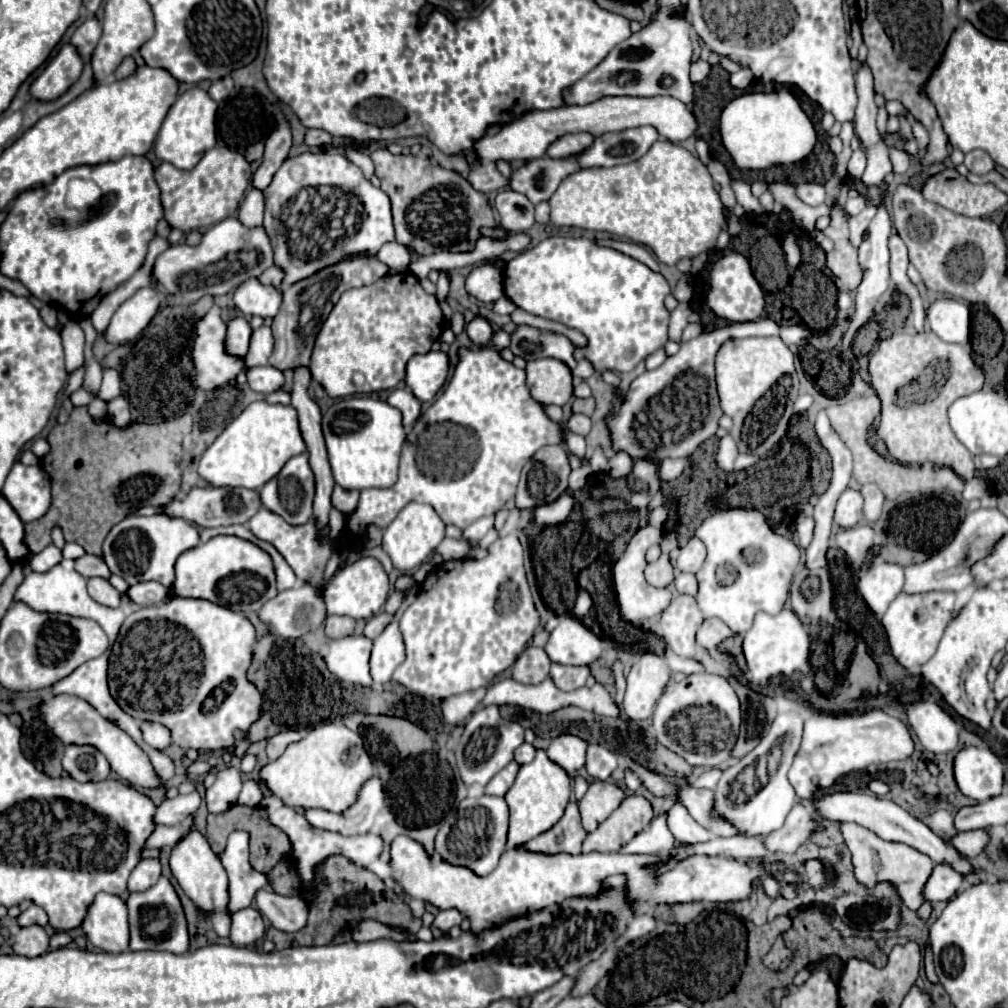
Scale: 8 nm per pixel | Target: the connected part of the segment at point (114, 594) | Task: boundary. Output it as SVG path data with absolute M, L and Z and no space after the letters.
M89 578L87 580L87 588L89 588L89 596L93 600L97 600L103 606L111 606L117 608L121 604L121 594L109 584L109 580L103 578Z

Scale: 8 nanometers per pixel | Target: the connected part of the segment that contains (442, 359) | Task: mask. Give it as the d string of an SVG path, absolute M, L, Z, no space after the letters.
M445 352L417 354L407 364L407 386L421 402L431 402L449 376L449 356Z

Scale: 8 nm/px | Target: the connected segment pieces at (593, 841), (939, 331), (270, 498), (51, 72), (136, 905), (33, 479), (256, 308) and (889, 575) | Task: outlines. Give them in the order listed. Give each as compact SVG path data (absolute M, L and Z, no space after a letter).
M627 796L619 810L599 826L599 830L587 834L583 852L617 852L623 844L631 842L653 820L653 806L643 796Z
M941 298L927 310L931 330L945 342L969 344L971 336L971 306L963 300Z
M309 452L293 456L283 466L283 470L263 486L259 494L265 508L275 510L275 514L287 518L287 522L291 522L293 526L307 522L309 516L313 516L313 496L315 496L315 478L309 466Z
M71 42L63 44L61 50L57 52L57 56L53 56L47 62L43 72L31 84L31 94L37 100L59 98L63 92L69 90L71 84L77 82L77 78L81 76L83 64L85 64L85 60L79 54L79 50Z
M159 878L155 886L151 886L145 892L133 892L127 900L129 908L129 928L131 928L131 950L143 952L171 952L171 954L183 954L189 948L189 932L187 932L187 920L183 906L179 902L179 896L171 882L167 878Z
M15 462L1 494L9 500L23 522L41 518L51 506L51 484L47 472L37 466Z
M251 278L235 290L233 302L245 316L275 318L283 302L283 292L281 288L263 286L257 278Z
M877 556L869 568L859 572L857 586L867 606L881 618L889 604L903 592L903 566L889 564Z

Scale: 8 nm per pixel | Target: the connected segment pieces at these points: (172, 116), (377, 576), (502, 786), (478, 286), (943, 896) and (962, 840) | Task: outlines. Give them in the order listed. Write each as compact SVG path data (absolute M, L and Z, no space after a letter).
M195 86L187 92L183 92L175 100L175 104L169 108L169 112L163 120L163 126L155 140L155 156L181 170L195 168L197 162L203 158L203 154L217 144L215 114L217 114L217 102L205 90Z
M359 558L355 564L345 566L329 582L329 588L325 590L327 612L337 614L337 616L351 616L355 620L367 620L381 612L389 592L391 592L391 584L383 566L375 558Z
M511 762L511 764L507 764L503 770L499 770L499 772L489 780L489 784L485 786L485 794L505 796L507 790L511 788L511 784L515 782L517 770L519 770L519 764L517 764L517 762Z
M483 264L475 268L465 282L465 288L471 296L481 302L497 302L503 298L503 272L491 264Z
M935 866L923 894L931 902L939 900L947 902L961 892L961 884L963 884L963 874L957 874L955 870L951 870L951 866Z
M969 830L969 832L959 832L951 844L965 856L965 858L973 858L977 856L985 844L987 844L987 832L985 830Z

